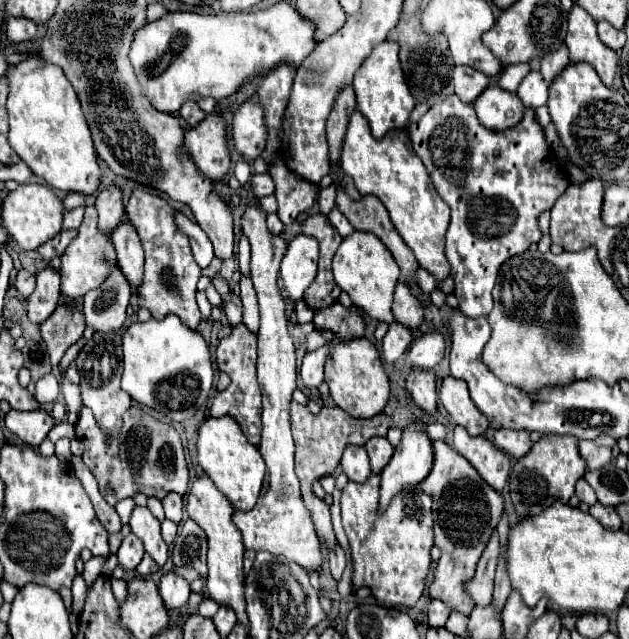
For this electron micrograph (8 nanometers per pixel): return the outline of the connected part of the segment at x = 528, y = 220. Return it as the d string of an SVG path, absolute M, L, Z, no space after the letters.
M450 95L440 105L430 107L418 123L412 123L408 133L438 195L452 209L452 221L446 231L446 257L450 263L450 277L454 279L454 295L460 303L458 307L468 317L488 315L492 311L492 287L500 265L508 257L524 253L530 243L538 243L542 237L536 223L538 215L552 209L554 201L564 193L570 181L546 145L544 129L538 125L534 109L526 109L516 127L492 133L478 123L472 103L464 103L456 95Z

